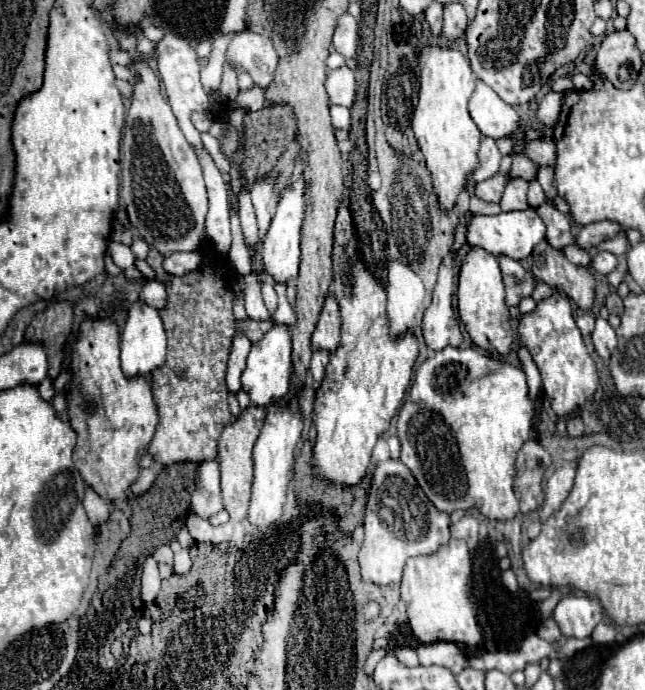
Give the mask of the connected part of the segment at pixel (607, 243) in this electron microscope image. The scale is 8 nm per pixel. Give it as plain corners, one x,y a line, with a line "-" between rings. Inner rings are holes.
621,230
621,232
617,232
613,238
607,238
607,240
603,240
598,245
598,249
600,251
611,252
611,254
615,254
615,256
621,256
621,254
625,254
625,250
627,250
627,238
625,238
625,232

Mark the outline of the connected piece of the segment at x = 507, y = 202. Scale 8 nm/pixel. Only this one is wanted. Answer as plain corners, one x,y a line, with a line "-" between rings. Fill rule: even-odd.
511,180
505,188
505,194
501,198
501,210
509,212
509,210
527,210
527,182
525,180

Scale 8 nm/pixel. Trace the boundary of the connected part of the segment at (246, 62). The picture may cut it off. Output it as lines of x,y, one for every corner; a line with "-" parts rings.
245,30
243,34
237,34
231,40
227,48
227,60
247,70
251,78
255,80
255,84
263,88
271,84
277,62
279,62
273,42
251,30

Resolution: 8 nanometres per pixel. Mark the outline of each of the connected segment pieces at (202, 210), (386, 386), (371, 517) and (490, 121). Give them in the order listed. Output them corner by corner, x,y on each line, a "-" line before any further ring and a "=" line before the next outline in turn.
139,62
129,66
131,70
137,70
141,80
133,86
133,100
131,108
125,120
123,130
123,160
121,160
121,200
127,208
129,224
141,240
145,240
149,246
153,246
163,258
169,258
175,252
195,252
201,248
205,234
205,216
207,216
207,190
201,174
199,160
185,140
179,122
175,120
175,114
169,106
169,102
159,94
159,78
153,74
153,70
147,66
147,62
=
339,208
339,218
335,222
335,246
333,246
333,284
331,294
337,298
341,308
341,342
331,354
325,378
315,392
313,404
313,426
317,432
313,444
313,468
315,476
331,480
331,484
355,486
367,474
371,464
371,450
379,438
389,428
391,418
403,404
405,392
411,382
413,364
417,358
417,338
405,334
401,338
389,338
387,314
385,314
385,288
371,276
359,258
359,242
355,238
355,228
349,208
=
389,458
385,462
375,462
371,474
371,490
363,518
365,540
359,552
361,574
367,582
395,584
401,582
407,558
433,554
449,540
449,516
435,510
401,460
=
481,80
477,82
477,88
469,100
469,114
481,134
495,140
509,136
519,126
519,116
513,106
503,102

